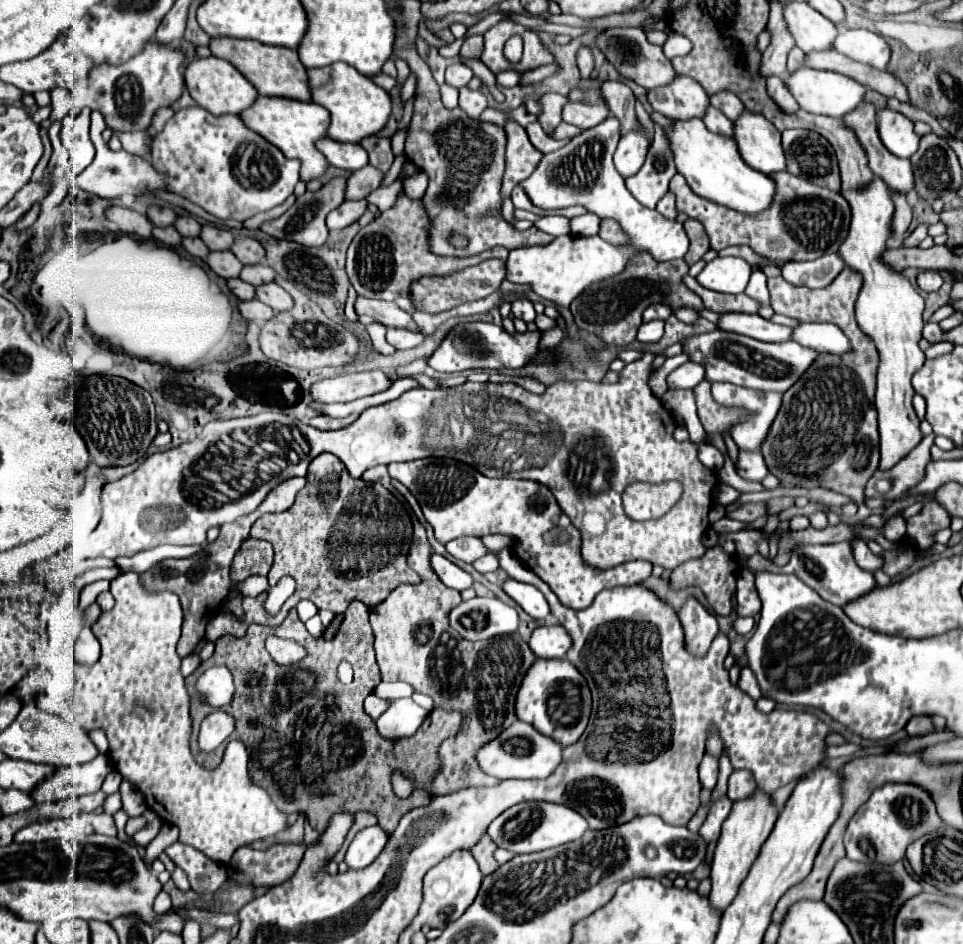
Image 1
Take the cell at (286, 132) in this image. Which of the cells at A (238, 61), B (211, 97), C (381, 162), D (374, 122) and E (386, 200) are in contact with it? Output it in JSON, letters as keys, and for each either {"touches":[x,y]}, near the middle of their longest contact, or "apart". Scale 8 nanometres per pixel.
{"A":{"touches":[284,96]},"B":{"touches":[248,106]},"C":"apart","D":{"touches":[327,110]},"E":"apart"}

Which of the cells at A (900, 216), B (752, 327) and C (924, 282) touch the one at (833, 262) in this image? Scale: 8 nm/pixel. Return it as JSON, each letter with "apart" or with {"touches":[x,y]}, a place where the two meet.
{"A":"apart","B":"apart","C":"apart"}

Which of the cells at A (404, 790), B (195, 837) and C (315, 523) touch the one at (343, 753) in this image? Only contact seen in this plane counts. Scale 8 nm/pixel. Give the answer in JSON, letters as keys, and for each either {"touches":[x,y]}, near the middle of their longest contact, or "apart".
{"A":{"touches":[406,777]},"B":{"touches":[275,803]},"C":{"touches":[254,623]}}

